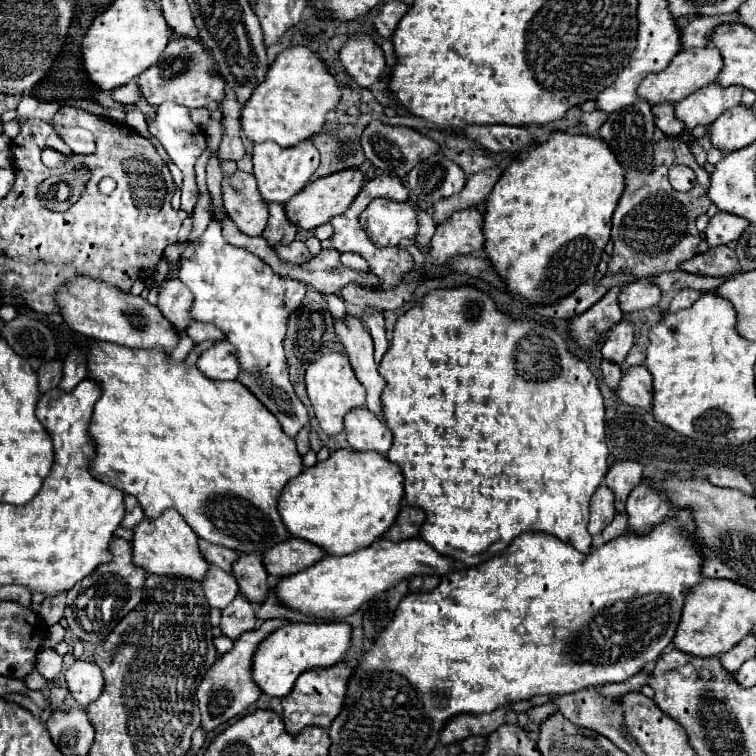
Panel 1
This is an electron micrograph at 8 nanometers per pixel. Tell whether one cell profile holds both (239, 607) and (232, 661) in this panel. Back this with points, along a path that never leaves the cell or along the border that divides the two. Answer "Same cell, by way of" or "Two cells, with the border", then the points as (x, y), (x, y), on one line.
Two cells, with the border (235, 641), (238, 640), (245, 632), (252, 632), (253, 630), (258, 629), (258, 627), (260, 627), (261, 622)

